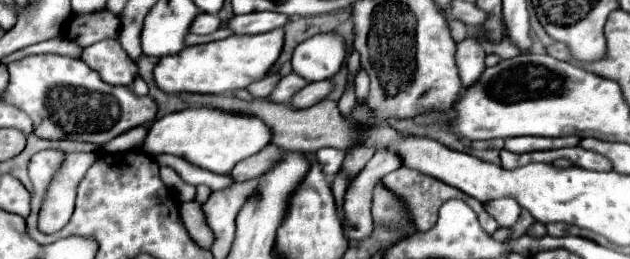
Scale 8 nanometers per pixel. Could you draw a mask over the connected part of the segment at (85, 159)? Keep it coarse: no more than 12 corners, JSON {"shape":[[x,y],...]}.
{"shape":[[66,153],[56,169],[38,229],[60,231],[72,217],[76,185],[96,153]]}

